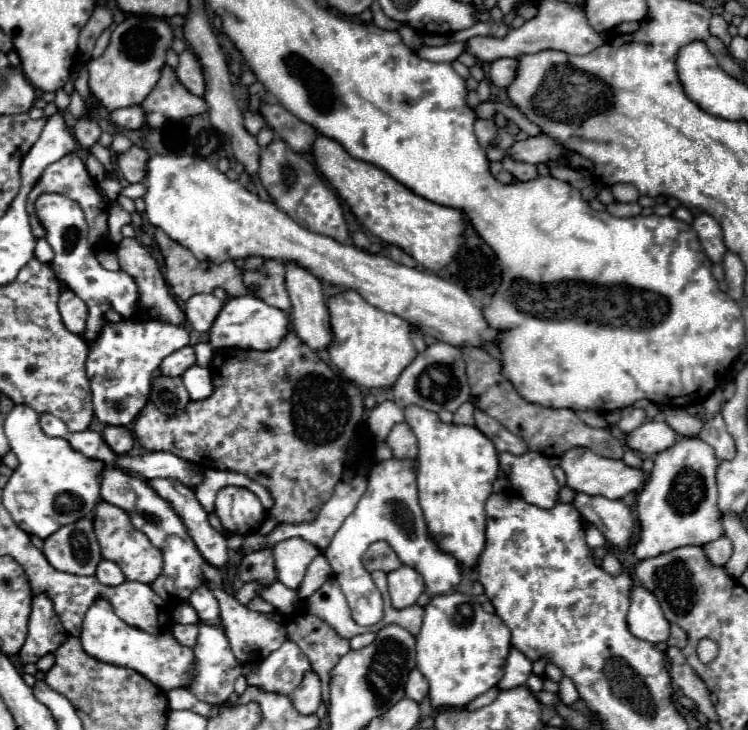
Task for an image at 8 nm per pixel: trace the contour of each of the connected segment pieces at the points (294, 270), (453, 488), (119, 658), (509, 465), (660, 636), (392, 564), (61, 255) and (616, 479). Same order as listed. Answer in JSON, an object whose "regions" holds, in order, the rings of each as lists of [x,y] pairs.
{"regions":[[[[286,263],[286,287],[292,299],[292,331],[300,335],[300,339],[312,347],[312,351],[322,351],[328,349],[332,343],[332,329],[330,329],[330,319],[328,319],[328,309],[326,301],[322,297],[320,281],[306,269],[300,269],[296,263]]],[[[416,405],[404,413],[418,439],[418,497],[426,527],[440,551],[450,553],[464,569],[474,569],[486,543],[484,503],[498,477],[498,451],[476,427],[442,423],[436,413]]],[[[98,599],[86,613],[82,635],[80,635],[82,647],[88,655],[120,665],[120,667],[130,667],[156,683],[162,691],[170,691],[176,687],[186,687],[192,681],[192,669],[194,669],[194,655],[190,647],[180,645],[170,631],[162,631],[158,635],[150,635],[146,631],[134,629],[126,625],[110,607],[106,599]]],[[[526,451],[524,455],[500,453],[500,469],[528,503],[544,509],[556,505],[560,485],[556,483],[552,467],[544,455],[534,451]]],[[[640,585],[632,589],[628,627],[636,637],[650,643],[660,643],[670,637],[670,623],[664,619],[660,603],[656,603],[656,597]]],[[[378,541],[372,543],[366,553],[362,555],[362,563],[366,567],[366,571],[384,571],[390,573],[394,569],[398,569],[402,563],[398,559],[398,555],[390,549],[390,545],[386,541]]],[[[48,193],[36,199],[36,213],[42,227],[46,229],[44,239],[54,249],[54,259],[50,263],[52,271],[56,273],[58,281],[66,285],[66,289],[76,293],[88,305],[88,323],[84,339],[94,341],[98,337],[102,325],[106,323],[104,313],[108,311],[108,307],[114,307],[124,319],[132,317],[138,305],[138,287],[128,273],[108,271],[96,261],[94,251],[88,249],[88,225],[84,213],[80,211],[80,205],[72,203],[72,199],[68,199],[66,195]]],[[[576,447],[566,451],[560,457],[560,467],[566,473],[566,485],[576,491],[576,493],[586,493],[586,495],[600,495],[606,499],[622,499],[624,495],[640,489],[644,485],[644,473],[640,469],[632,469],[624,465],[624,461],[618,459],[606,459],[600,457],[584,447]]]]}

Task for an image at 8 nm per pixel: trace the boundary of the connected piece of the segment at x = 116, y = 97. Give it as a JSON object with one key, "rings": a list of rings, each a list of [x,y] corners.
{"rings":[[[128,15],[112,33],[110,45],[102,57],[88,63],[90,93],[108,109],[122,109],[140,105],[158,83],[160,71],[166,63],[166,51],[172,45],[172,29],[166,21],[148,15]]]}

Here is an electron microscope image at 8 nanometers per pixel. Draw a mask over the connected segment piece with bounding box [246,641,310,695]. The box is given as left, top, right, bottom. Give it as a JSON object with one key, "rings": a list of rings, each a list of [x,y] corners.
{"rings":[[[284,641],[264,663],[260,663],[258,673],[248,675],[250,685],[258,685],[264,691],[274,691],[290,695],[302,681],[304,673],[310,671],[306,655],[292,641]]]}

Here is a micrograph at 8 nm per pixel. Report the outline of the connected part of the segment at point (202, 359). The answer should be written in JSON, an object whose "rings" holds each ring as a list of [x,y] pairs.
{"rings":[[[198,343],[194,347],[196,347],[196,365],[208,367],[212,361],[212,355],[214,355],[214,349],[210,347],[210,343]]]}

